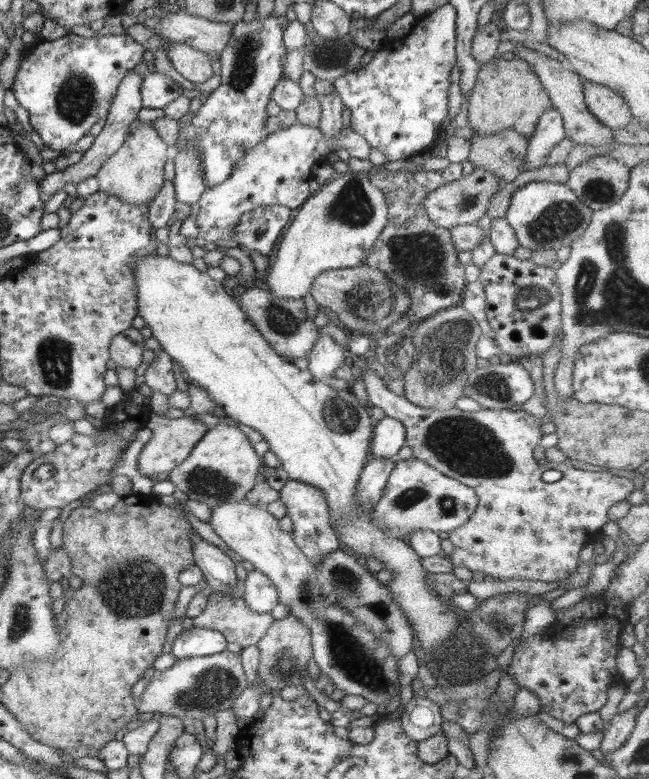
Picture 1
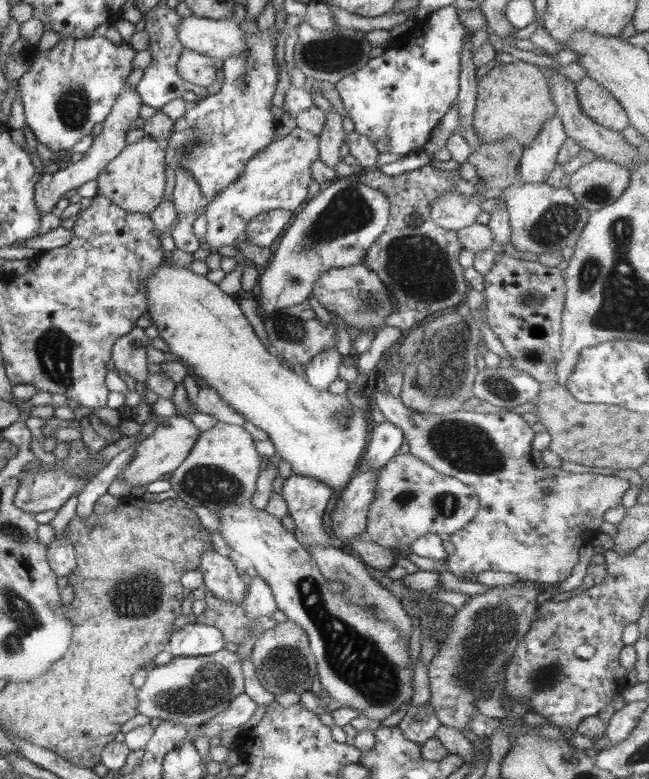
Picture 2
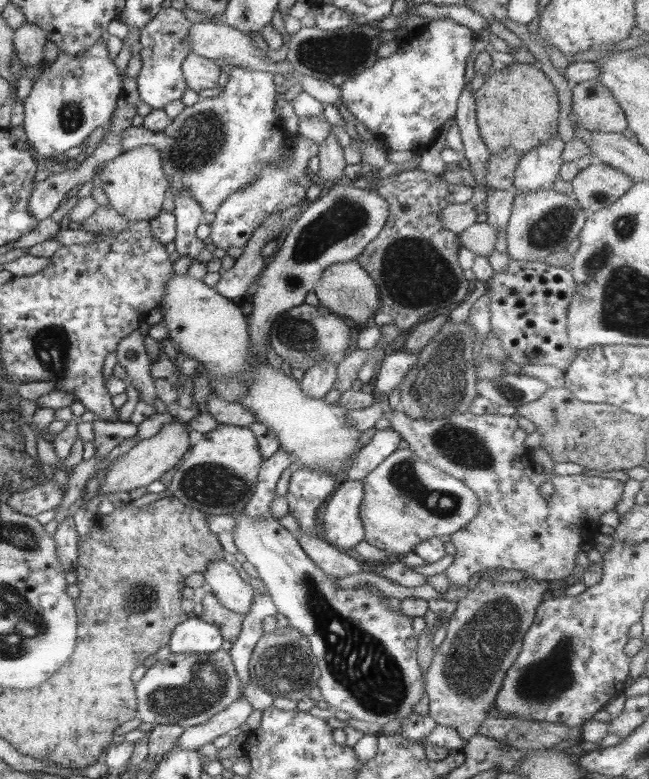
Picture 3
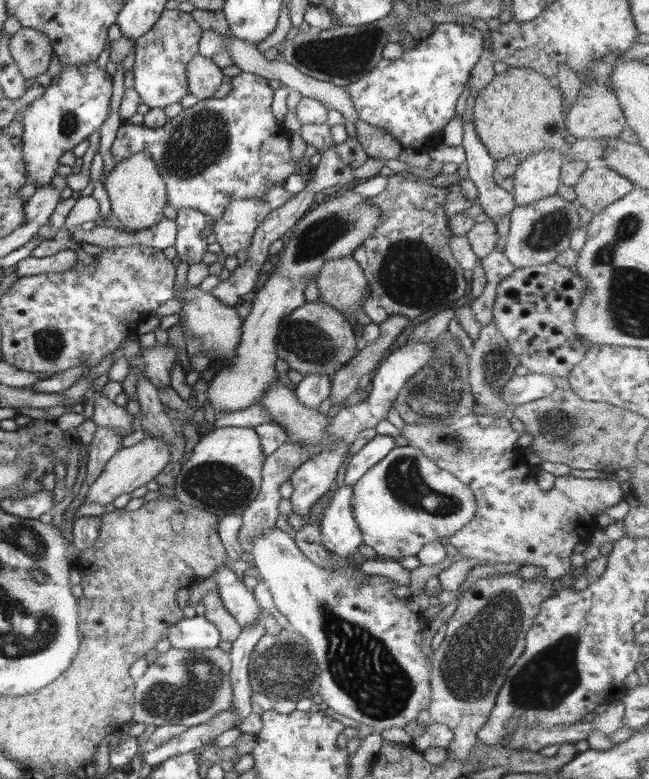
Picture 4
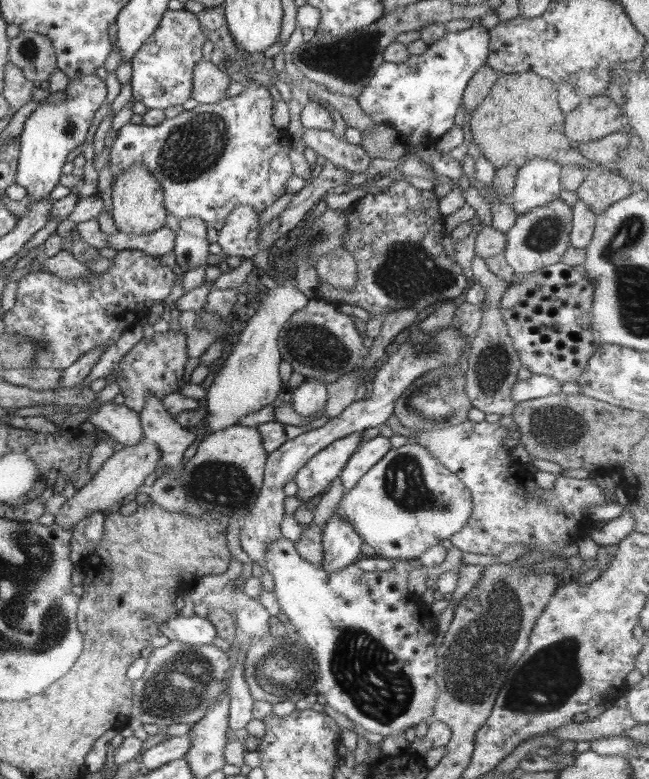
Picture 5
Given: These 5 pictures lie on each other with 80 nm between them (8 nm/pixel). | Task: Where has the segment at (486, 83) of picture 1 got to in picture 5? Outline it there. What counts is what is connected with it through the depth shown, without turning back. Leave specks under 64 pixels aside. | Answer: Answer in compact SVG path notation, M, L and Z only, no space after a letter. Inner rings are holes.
M518 72L514 74L501 74L496 80L495 83L492 85L492 88L489 90L489 93L486 95L486 98L483 99L482 102L479 103L477 109L471 113L470 119L470 135L473 137L473 141L475 142L476 146L479 146L479 151L482 156L485 156L494 166L496 169L502 168L503 166L514 165L518 168L524 166L529 160L533 158L541 158L546 160L555 160L558 164L561 164L563 167L566 164L575 164L576 166L582 166L587 170L594 170L595 168L603 168L606 167L608 169L614 170L609 165L601 165L598 163L594 163L589 161L579 150L578 148L572 147L572 141L564 134L564 125L565 125L565 116L566 113L562 112L560 107L558 106L558 90L557 90L557 83L553 83L551 80L548 80L546 77L538 76L538 74L534 72Z

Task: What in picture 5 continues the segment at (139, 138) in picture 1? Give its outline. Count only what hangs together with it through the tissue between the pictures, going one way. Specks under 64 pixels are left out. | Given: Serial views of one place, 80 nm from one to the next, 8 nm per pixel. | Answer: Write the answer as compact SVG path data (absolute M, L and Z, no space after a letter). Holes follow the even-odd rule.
M133 164L119 172L112 183L112 214L119 232L127 236L146 235L164 227L167 210L158 179L143 164Z

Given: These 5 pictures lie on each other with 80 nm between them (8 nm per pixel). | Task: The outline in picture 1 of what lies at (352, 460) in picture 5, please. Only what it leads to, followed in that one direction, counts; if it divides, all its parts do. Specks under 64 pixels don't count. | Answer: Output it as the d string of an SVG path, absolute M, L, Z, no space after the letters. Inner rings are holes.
M385 416L374 427L369 459L394 459L404 445L406 445L405 428L395 418Z

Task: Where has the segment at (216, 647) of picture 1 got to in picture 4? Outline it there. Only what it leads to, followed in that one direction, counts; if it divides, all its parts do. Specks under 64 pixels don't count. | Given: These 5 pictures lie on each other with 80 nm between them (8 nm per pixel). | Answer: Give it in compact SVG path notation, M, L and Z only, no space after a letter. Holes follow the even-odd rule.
M184 617L168 629L168 640L179 649L216 648L221 641L217 626L206 617Z

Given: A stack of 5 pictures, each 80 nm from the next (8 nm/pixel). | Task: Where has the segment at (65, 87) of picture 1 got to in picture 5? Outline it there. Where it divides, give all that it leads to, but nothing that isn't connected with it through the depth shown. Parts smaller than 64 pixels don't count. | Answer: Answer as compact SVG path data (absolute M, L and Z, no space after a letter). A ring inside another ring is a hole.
M96 74L70 78L62 103L42 103L26 119L19 134L20 154L17 162L16 184L26 190L24 203L30 205L49 196L62 178L62 166L72 150L85 144L90 124L107 94L106 83Z

